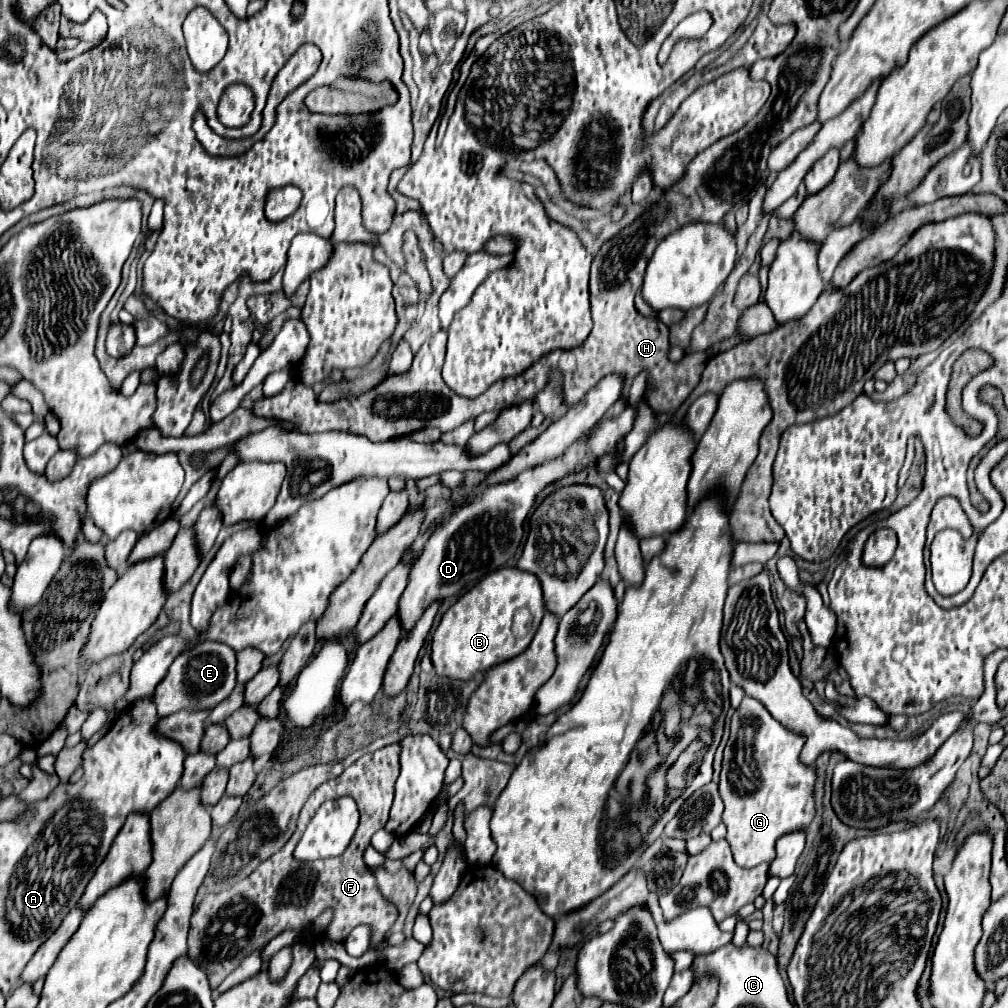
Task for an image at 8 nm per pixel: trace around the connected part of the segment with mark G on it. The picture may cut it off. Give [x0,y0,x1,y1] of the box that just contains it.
[720,705,814,867]

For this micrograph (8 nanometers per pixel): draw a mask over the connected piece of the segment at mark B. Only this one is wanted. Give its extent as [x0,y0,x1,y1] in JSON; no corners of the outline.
[432,567,544,681]

